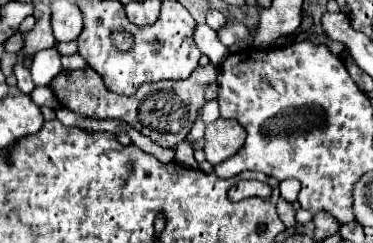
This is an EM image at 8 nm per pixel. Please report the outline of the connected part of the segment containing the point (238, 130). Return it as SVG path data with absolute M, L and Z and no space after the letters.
M218 118L216 122L206 124L204 140L206 140L206 146L204 146L206 160L210 164L220 164L242 148L246 140L246 132L236 120Z

